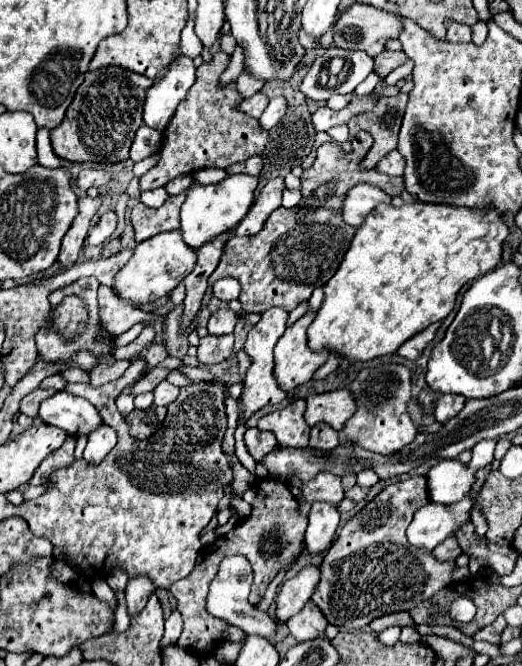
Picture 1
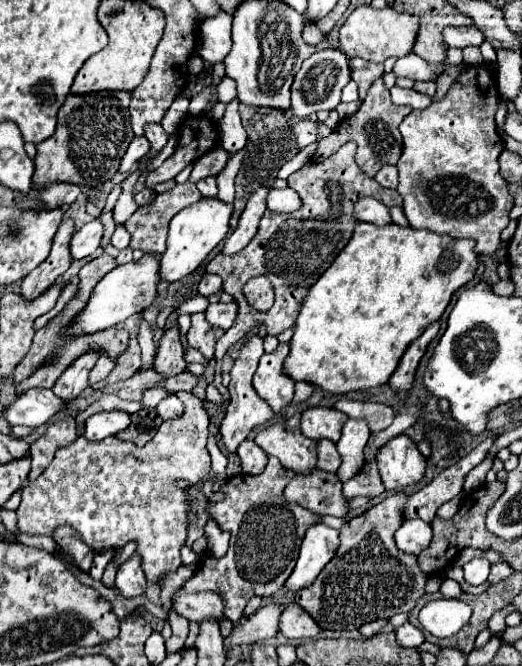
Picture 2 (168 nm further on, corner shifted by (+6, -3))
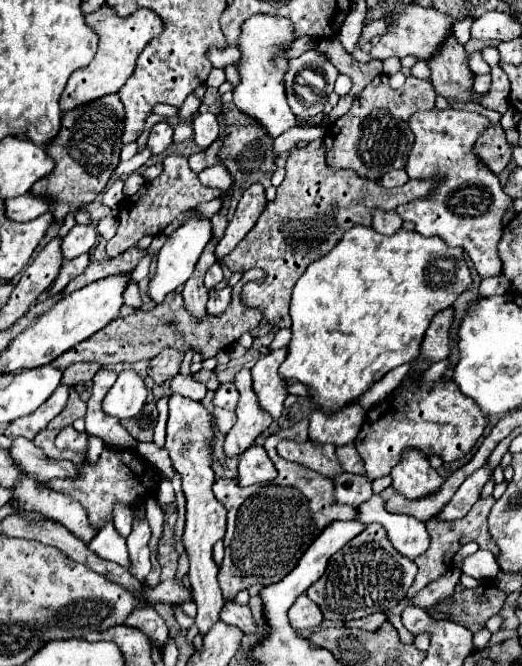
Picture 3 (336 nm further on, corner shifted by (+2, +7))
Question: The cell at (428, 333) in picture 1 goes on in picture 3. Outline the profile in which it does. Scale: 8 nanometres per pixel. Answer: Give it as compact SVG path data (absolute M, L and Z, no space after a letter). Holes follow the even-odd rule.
M447 308L433 318L433 322L425 334L425 340L421 344L421 358L439 362L449 356L451 322L453 322L453 308Z

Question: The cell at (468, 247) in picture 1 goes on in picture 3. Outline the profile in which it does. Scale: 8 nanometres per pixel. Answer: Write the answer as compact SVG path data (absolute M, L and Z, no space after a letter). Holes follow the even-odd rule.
M355 226L343 234L331 252L315 260L295 284L291 300L291 342L279 374L285 380L305 384L311 400L323 412L337 412L355 402L391 368L419 358L419 348L433 316L449 308L469 284L471 272L461 248L449 248L437 236L423 238L407 230L383 236L373 228Z

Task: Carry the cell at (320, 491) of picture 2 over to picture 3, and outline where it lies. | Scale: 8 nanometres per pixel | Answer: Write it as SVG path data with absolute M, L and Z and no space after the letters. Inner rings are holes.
M343 472L343 476L337 476L333 480L333 484L335 484L335 498L341 504L359 506L373 496L371 482L365 476L355 476L355 474Z

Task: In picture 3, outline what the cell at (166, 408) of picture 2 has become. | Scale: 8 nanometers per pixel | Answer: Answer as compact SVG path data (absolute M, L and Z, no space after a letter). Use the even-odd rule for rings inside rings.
M179 394L169 398L169 422L167 422L167 440L165 448L171 456L173 468L181 474L181 486L187 500L187 520L183 532L183 546L189 556L189 582L193 590L193 602L197 604L195 624L201 634L207 634L211 624L219 620L219 610L223 608L223 594L217 582L217 564L213 562L213 546L217 540L225 536L225 508L215 500L211 486L215 482L215 474L211 470L213 456L211 448L215 444L215 428L213 416L201 402L187 400Z

